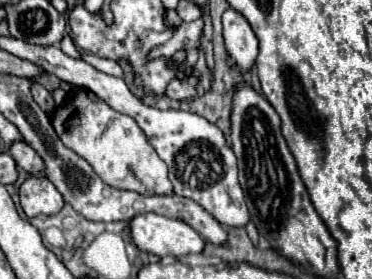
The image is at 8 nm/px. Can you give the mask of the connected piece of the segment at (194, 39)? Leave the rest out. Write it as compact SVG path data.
M197 19L193 23L181 23L175 29L175 35L169 43L157 47L151 51L151 57L159 57L159 55L173 55L179 49L193 49L199 47L201 43L201 29L203 29L203 19Z

